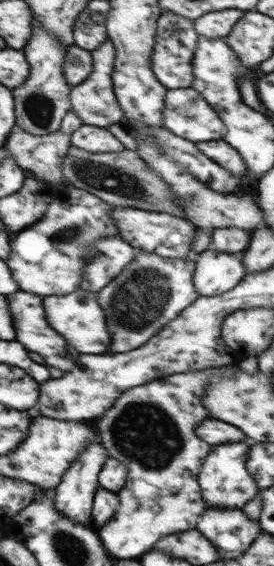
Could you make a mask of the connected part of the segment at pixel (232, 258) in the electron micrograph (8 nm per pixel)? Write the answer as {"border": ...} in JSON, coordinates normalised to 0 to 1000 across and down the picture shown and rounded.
{"border":[[[755,440],[708,458],[704,502],[730,523],[766,525],[839,514],[901,484],[876,449]]]}

